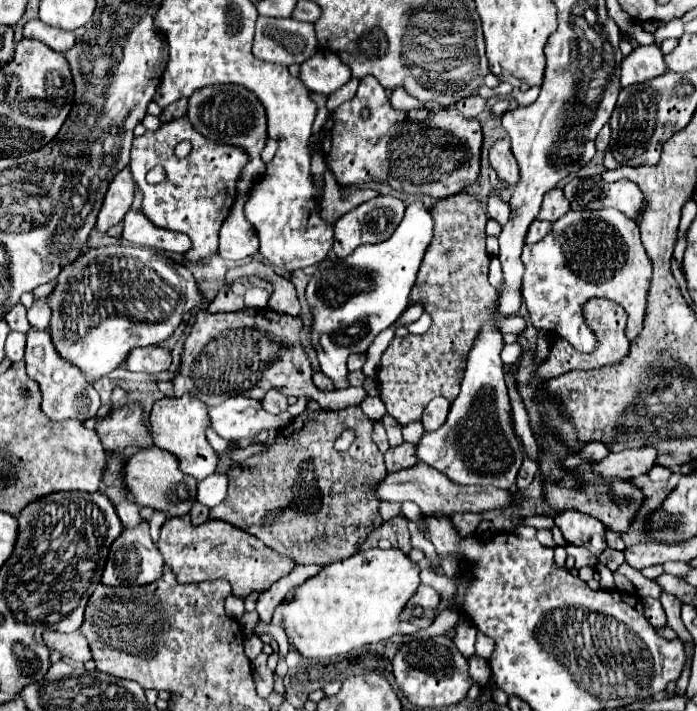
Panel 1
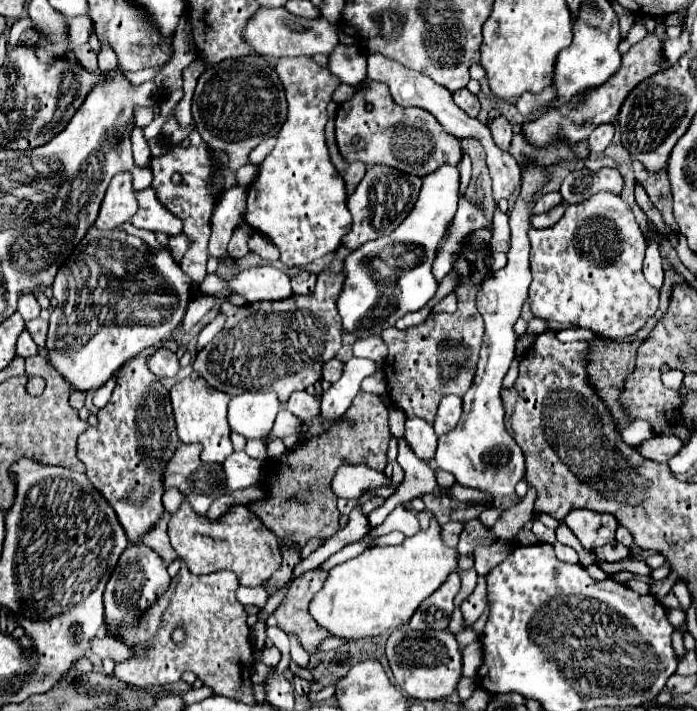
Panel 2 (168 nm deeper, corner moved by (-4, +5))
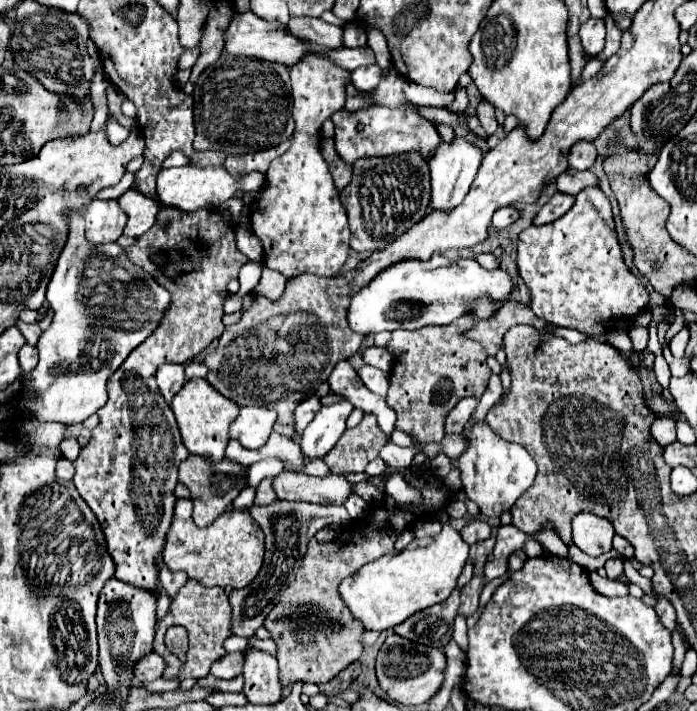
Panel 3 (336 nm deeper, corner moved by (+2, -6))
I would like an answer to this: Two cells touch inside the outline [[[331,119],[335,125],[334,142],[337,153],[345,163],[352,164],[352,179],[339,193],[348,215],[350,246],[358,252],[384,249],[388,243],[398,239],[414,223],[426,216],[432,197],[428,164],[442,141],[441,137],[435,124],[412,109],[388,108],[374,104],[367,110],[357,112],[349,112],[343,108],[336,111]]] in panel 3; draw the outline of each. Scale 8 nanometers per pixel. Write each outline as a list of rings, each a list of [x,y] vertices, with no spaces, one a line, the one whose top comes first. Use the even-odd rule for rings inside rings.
[[[376,105],[367,110],[349,112],[345,108],[336,111],[331,119],[335,125],[335,147],[340,158],[347,164],[359,158],[374,158],[409,151],[420,151],[429,160],[439,146],[441,137],[435,124],[412,109],[388,108]]]
[[[420,151],[355,160],[352,179],[339,193],[348,215],[350,246],[354,251],[384,249],[426,216],[432,197],[428,164]]]

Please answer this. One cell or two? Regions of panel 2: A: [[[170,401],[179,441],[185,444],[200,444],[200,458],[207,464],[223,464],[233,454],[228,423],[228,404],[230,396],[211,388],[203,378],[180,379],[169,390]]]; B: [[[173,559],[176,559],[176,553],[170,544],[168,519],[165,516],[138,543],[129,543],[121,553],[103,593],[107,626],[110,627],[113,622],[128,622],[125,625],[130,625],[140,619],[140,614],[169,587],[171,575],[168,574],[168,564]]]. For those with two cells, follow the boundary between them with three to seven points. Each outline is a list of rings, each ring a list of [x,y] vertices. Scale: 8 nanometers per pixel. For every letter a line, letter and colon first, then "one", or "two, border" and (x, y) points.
A: one
B: two, border (139, 542), (142, 541), (148, 545), (167, 565)

